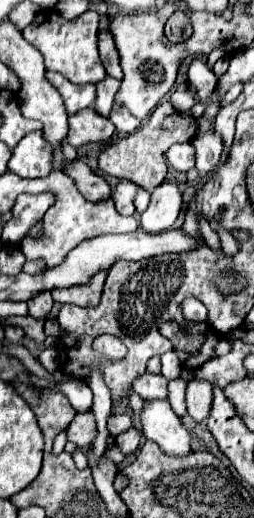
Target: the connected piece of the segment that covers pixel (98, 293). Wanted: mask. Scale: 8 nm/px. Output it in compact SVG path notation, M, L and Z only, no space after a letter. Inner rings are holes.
M98 273L90 285L82 287L70 287L70 289L54 289L52 297L58 303L68 303L68 305L78 305L78 307L96 307L102 297L102 287L106 281L106 273Z

